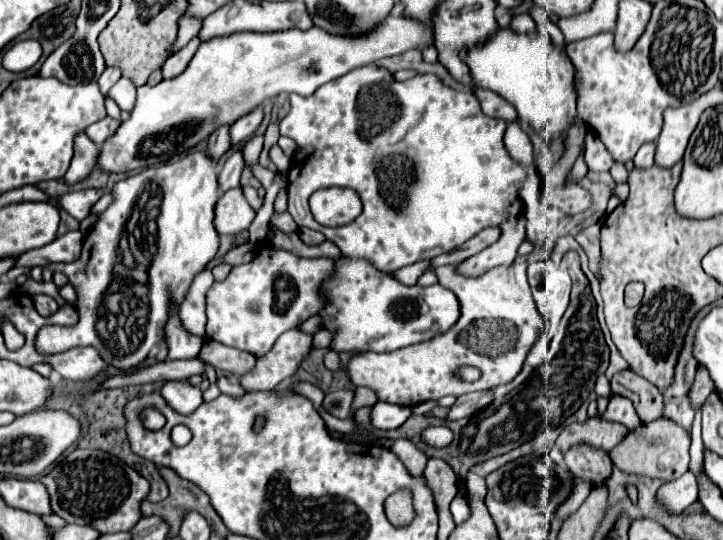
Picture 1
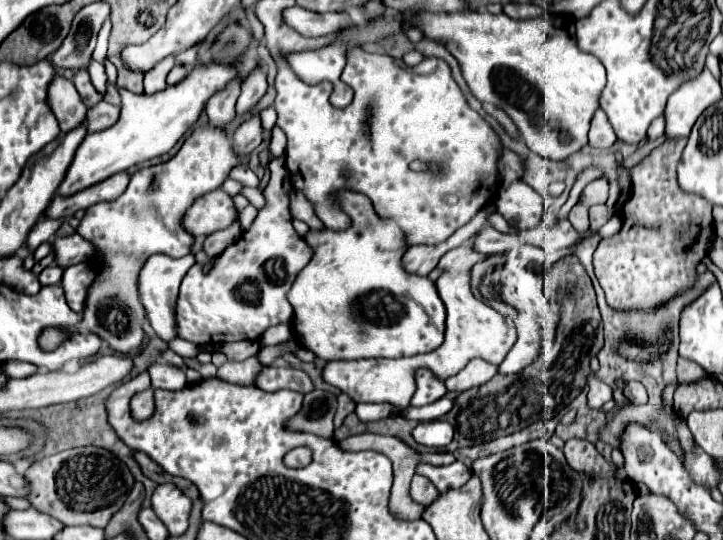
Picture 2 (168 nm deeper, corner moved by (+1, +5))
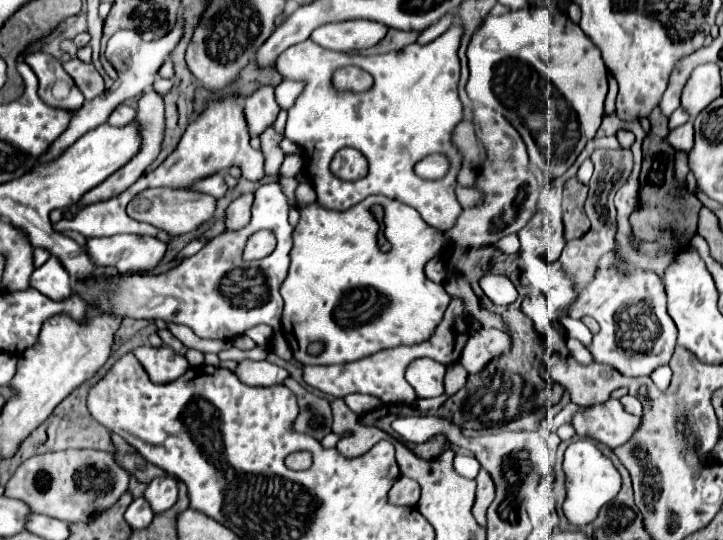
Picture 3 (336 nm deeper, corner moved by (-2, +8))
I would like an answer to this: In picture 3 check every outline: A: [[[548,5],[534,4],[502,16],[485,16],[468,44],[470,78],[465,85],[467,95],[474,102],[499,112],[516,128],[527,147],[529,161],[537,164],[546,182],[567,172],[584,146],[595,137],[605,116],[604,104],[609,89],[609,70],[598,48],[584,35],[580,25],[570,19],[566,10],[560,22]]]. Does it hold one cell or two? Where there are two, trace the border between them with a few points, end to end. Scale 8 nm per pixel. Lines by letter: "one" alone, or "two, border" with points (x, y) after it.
A: one

